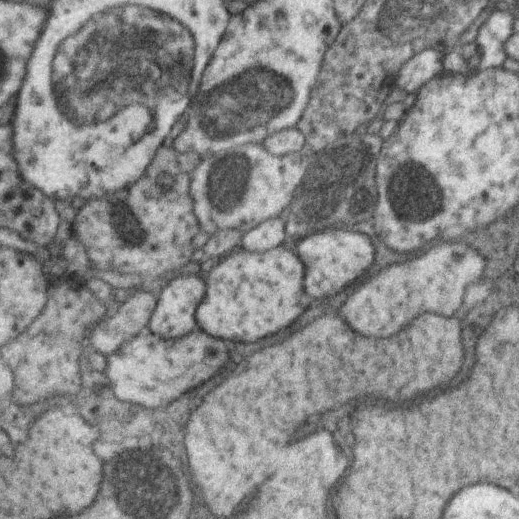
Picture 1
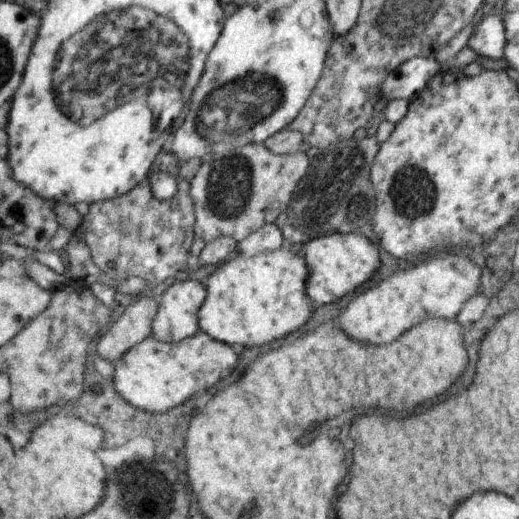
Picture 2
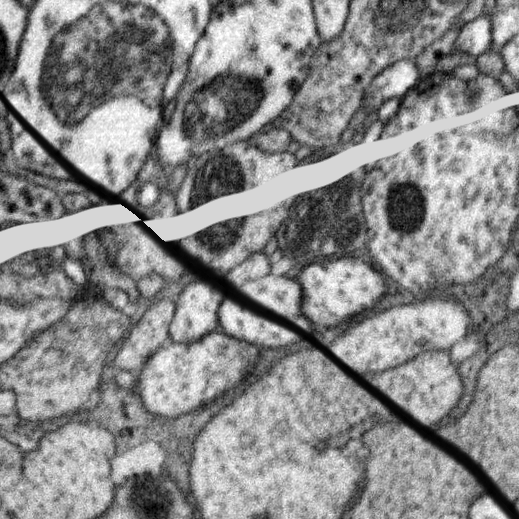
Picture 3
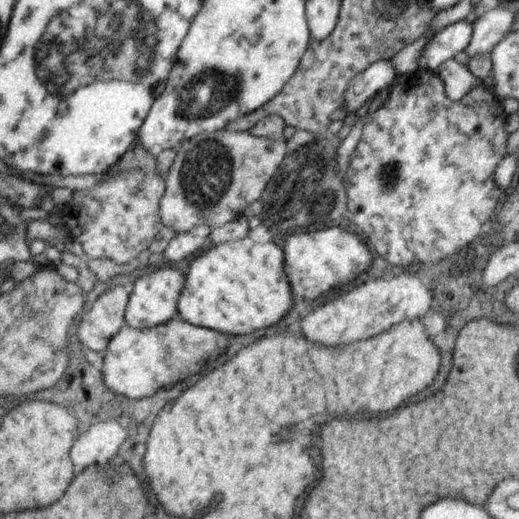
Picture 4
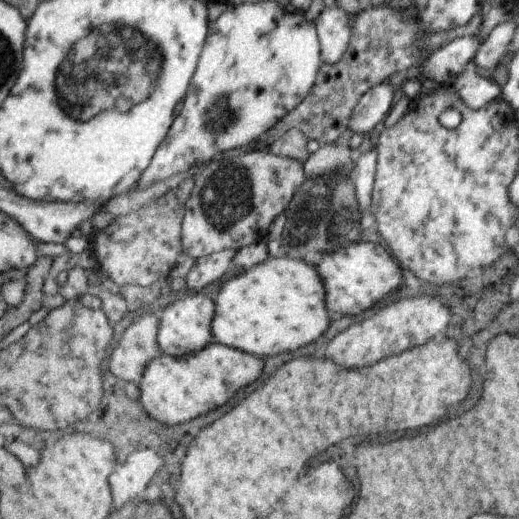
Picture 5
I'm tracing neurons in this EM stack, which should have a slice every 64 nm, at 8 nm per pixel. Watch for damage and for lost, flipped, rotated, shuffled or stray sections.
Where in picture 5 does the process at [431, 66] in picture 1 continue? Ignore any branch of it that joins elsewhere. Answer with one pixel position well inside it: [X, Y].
[374, 108]

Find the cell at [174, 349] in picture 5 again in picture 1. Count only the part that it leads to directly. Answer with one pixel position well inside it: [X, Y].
[175, 317]

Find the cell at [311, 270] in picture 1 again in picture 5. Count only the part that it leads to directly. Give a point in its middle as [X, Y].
[362, 274]

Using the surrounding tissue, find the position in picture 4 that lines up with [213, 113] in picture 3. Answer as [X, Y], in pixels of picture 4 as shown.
[204, 97]

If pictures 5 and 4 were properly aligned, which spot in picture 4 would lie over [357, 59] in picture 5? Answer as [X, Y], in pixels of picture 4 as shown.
[341, 46]

